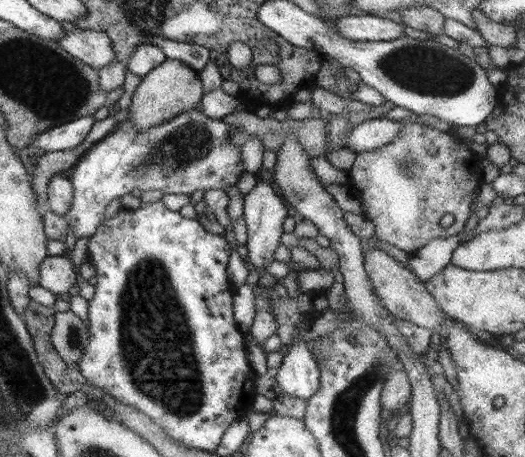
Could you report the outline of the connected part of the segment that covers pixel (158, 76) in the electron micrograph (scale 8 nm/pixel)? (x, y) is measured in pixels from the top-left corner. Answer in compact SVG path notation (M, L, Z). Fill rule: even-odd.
M167 58L142 78L133 93L127 121L137 130L150 129L179 113L196 110L204 94L205 89L198 71L179 59Z

